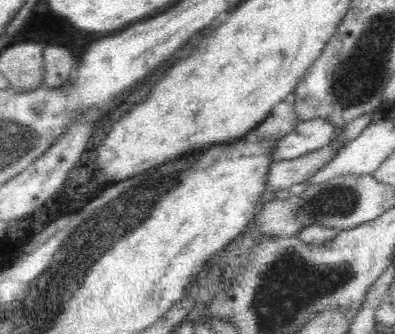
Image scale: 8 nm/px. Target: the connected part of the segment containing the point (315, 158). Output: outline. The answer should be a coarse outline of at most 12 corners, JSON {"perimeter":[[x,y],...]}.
{"perimeter":[[340,147],[270,165],[266,192],[290,189],[326,166]]}

